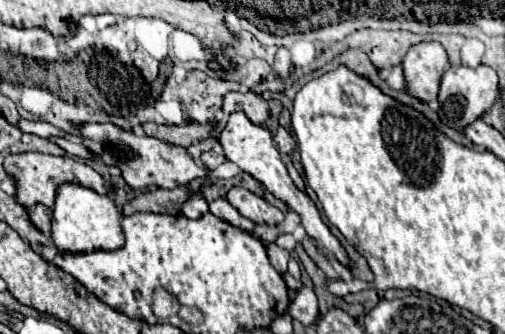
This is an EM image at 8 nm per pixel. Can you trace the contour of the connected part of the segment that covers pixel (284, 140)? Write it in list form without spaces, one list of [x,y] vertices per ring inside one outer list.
[[[278,127],[278,129],[276,129],[274,143],[278,145],[278,151],[280,151],[282,155],[288,155],[290,151],[296,149],[296,141],[294,141],[294,137],[292,137],[284,127]]]

